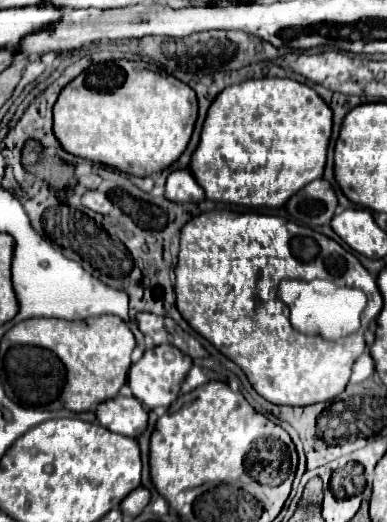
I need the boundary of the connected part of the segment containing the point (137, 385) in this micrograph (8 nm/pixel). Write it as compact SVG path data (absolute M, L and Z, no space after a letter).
M154 346L152 350L146 350L136 364L132 364L128 374L128 386L132 388L132 394L146 408L156 412L160 417L180 396L180 386L188 376L190 368L192 368L192 358L188 354L182 354L182 350L178 350L176 346Z

